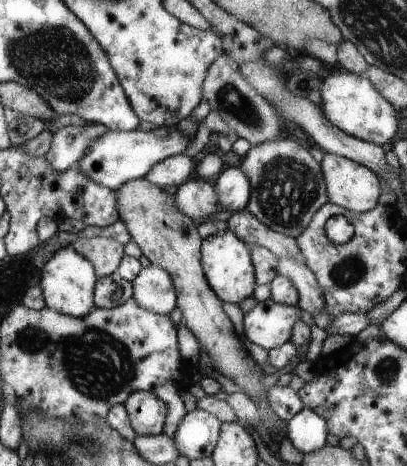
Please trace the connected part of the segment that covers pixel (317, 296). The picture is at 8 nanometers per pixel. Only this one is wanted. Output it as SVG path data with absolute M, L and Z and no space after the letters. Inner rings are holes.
M278 259L277 273L289 277L297 287L300 311L312 317L326 311L322 289L307 264L301 265L295 259Z

